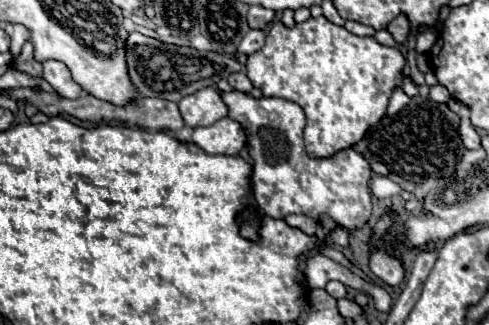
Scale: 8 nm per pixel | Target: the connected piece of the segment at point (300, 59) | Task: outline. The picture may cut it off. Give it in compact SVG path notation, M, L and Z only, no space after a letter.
M319 16L295 24L295 28L285 28L279 20L275 20L269 28L265 46L247 58L247 76L255 88L263 90L263 96L285 98L299 104L307 116L307 154L311 158L329 158L339 150L355 146L369 128L379 124L391 92L403 82L403 66L405 58L397 48L383 46L371 36L355 36L343 26L335 26L325 16Z

